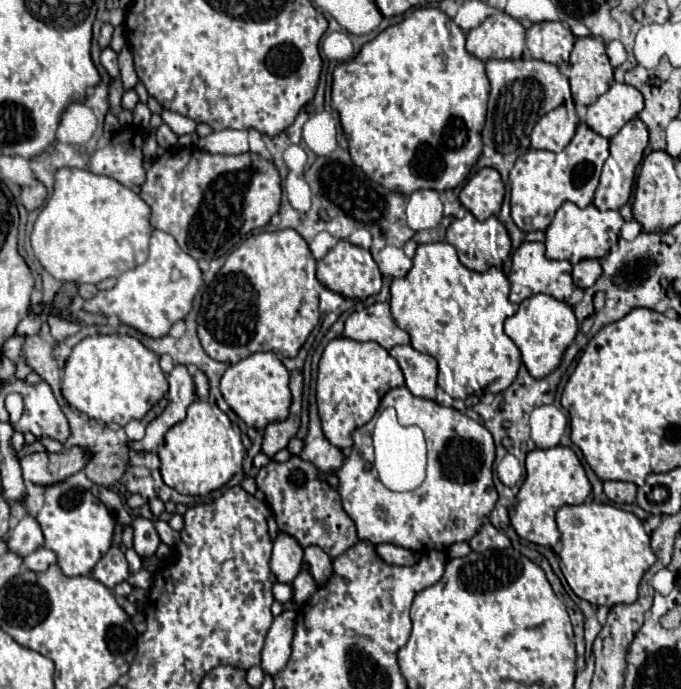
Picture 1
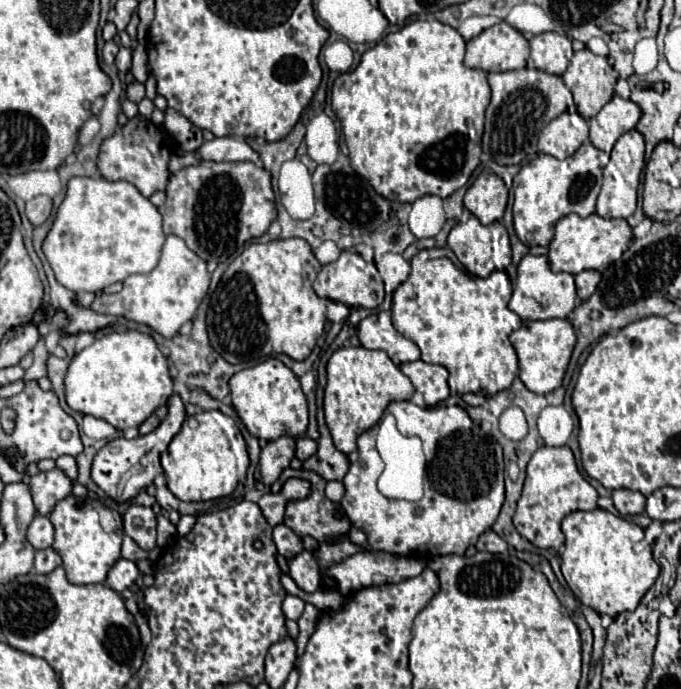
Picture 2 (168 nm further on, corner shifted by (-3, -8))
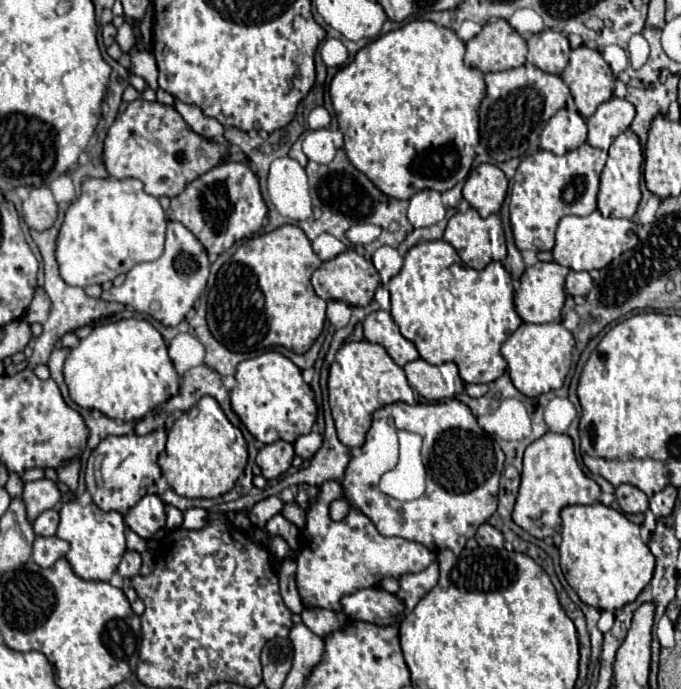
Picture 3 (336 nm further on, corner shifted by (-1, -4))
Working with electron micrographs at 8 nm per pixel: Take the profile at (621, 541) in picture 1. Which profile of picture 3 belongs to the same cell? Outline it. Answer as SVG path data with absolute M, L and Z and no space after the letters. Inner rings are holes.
M599 502L591 506L565 506L561 510L561 520L561 570L577 596L599 610L619 610L635 602L639 592L651 582L655 568L651 550L639 538L639 526Z

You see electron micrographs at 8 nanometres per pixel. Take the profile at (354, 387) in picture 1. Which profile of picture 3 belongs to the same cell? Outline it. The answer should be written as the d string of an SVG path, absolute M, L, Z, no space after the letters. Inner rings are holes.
M361 340L361 342L345 342L329 370L329 404L337 426L339 440L349 446L363 446L365 436L371 428L371 416L375 410L393 404L405 402L413 404L413 390L405 378L401 366L397 366L391 356L379 344Z

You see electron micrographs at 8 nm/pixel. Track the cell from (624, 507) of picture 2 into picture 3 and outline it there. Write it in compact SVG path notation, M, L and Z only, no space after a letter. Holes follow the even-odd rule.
M621 484L615 490L615 496L617 496L621 510L627 514L643 514L649 508L649 498L631 484Z

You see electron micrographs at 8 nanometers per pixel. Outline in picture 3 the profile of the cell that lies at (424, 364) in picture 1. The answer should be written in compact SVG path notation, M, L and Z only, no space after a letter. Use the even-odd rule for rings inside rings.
M419 358L405 364L405 374L411 388L415 388L427 400L453 398L465 392L465 382L459 378L459 370L453 362L433 366Z

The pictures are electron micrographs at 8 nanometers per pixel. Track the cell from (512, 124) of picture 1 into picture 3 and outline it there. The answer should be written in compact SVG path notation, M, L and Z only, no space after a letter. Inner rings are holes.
M533 64L505 72L489 72L485 74L485 86L487 92L479 108L479 136L481 146L493 160L535 154L539 150L539 134L549 118L561 108L575 109L574 99L561 76L547 74Z

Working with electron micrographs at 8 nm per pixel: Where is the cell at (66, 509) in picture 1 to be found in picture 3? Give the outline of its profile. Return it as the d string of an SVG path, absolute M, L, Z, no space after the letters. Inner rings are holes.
M67 502L61 508L61 522L57 536L71 544L67 560L73 572L83 580L111 580L115 574L127 546L125 546L125 522L119 512L103 512L95 504L81 506L77 502Z

